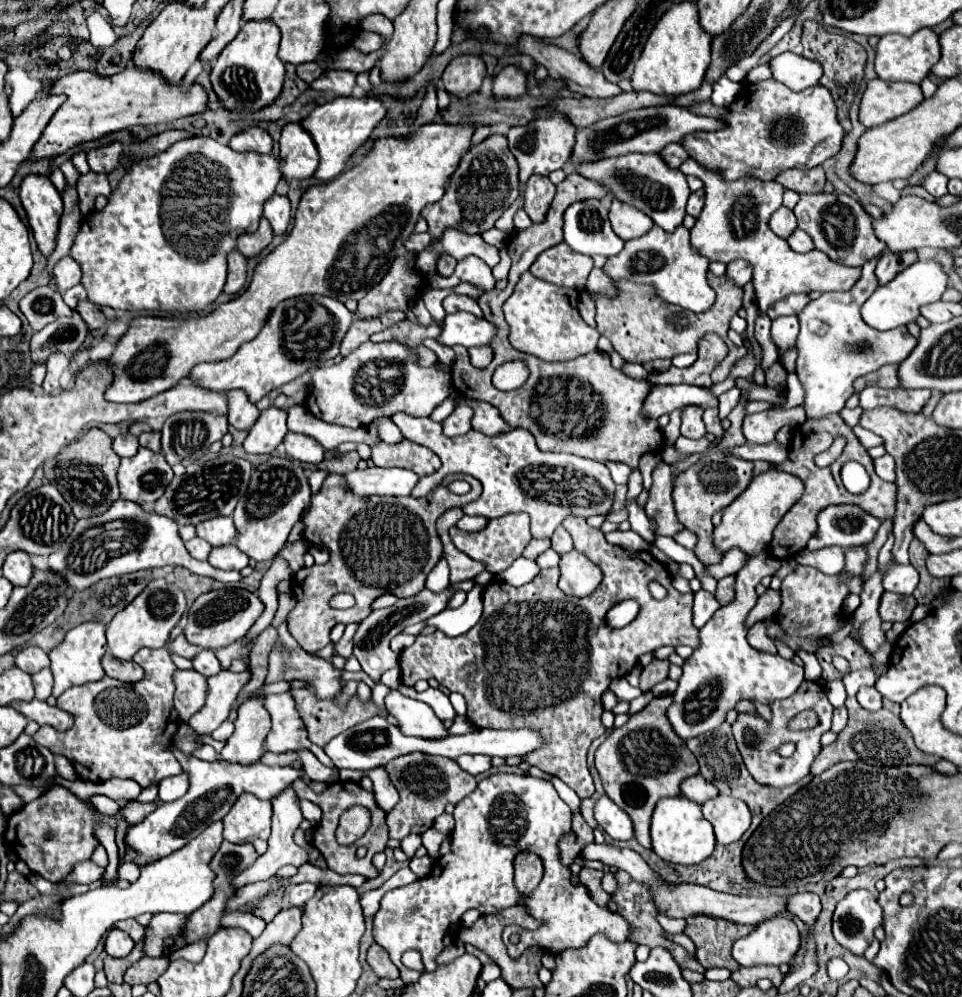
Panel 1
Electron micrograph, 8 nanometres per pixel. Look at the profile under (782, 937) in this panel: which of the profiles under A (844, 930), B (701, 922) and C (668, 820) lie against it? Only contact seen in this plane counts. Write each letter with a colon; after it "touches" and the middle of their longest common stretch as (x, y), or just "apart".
A: apart
B: touches (734, 942)
C: apart

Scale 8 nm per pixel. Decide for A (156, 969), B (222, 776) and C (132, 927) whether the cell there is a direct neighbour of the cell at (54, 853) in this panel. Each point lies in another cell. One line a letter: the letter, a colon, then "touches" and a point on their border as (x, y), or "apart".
A: apart
B: touches (145, 817)
C: apart

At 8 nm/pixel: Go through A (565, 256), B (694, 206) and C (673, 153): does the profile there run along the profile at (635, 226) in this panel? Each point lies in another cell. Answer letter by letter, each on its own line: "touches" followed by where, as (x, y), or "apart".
A: apart
B: apart
C: apart

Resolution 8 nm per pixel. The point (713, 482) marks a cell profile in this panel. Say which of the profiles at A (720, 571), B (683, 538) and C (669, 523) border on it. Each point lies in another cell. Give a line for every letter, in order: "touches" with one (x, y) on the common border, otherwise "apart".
A: touches (714, 563)
B: touches (695, 536)
C: touches (673, 505)

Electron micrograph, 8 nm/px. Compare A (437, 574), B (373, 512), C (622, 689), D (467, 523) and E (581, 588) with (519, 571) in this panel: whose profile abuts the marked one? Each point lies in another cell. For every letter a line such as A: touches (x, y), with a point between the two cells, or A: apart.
A: apart
B: apart
C: apart
D: apart
E: apart

